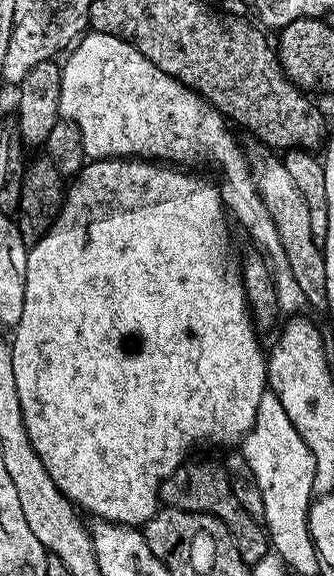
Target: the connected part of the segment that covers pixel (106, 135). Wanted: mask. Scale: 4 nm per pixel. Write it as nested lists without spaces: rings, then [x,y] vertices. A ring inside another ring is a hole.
[[[84,33],[74,43],[66,58],[67,63],[63,62],[61,66],[59,112],[81,132],[81,144],[88,159],[130,159],[134,156],[139,160],[175,160],[171,158],[183,158],[186,154],[195,158],[198,154],[204,154],[213,165],[219,166],[224,180],[227,181],[221,186],[224,207],[230,213],[231,210],[235,213],[235,218],[243,225],[244,232],[264,250],[260,251],[270,265],[280,311],[284,315],[287,313],[287,316],[298,315],[302,311],[299,309],[307,306],[305,292],[301,292],[297,280],[293,280],[293,268],[289,268],[289,259],[285,256],[285,248],[281,246],[281,236],[277,234],[277,224],[273,224],[273,216],[269,214],[269,208],[265,206],[257,192],[248,155],[246,153],[243,155],[238,140],[231,135],[231,130],[227,127],[228,119],[208,105],[197,91],[183,86],[173,76],[155,67],[135,46],[116,35]]]

